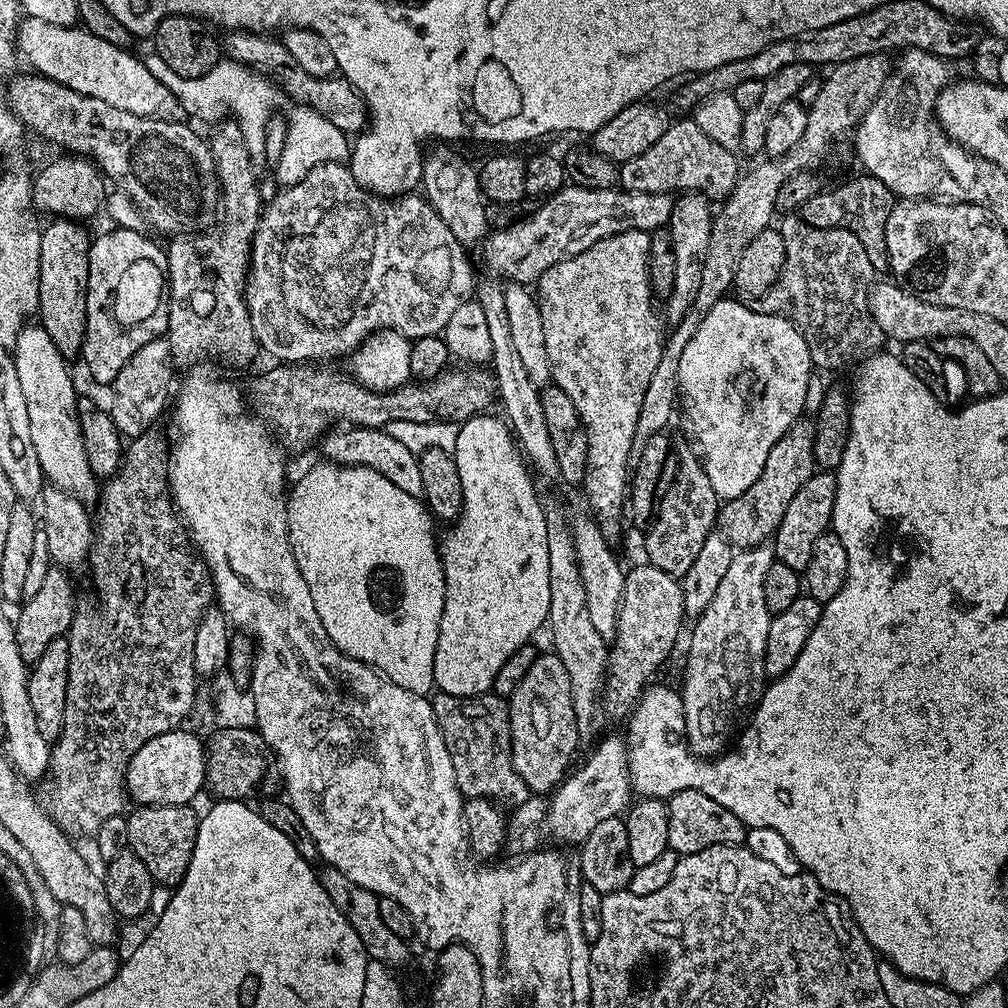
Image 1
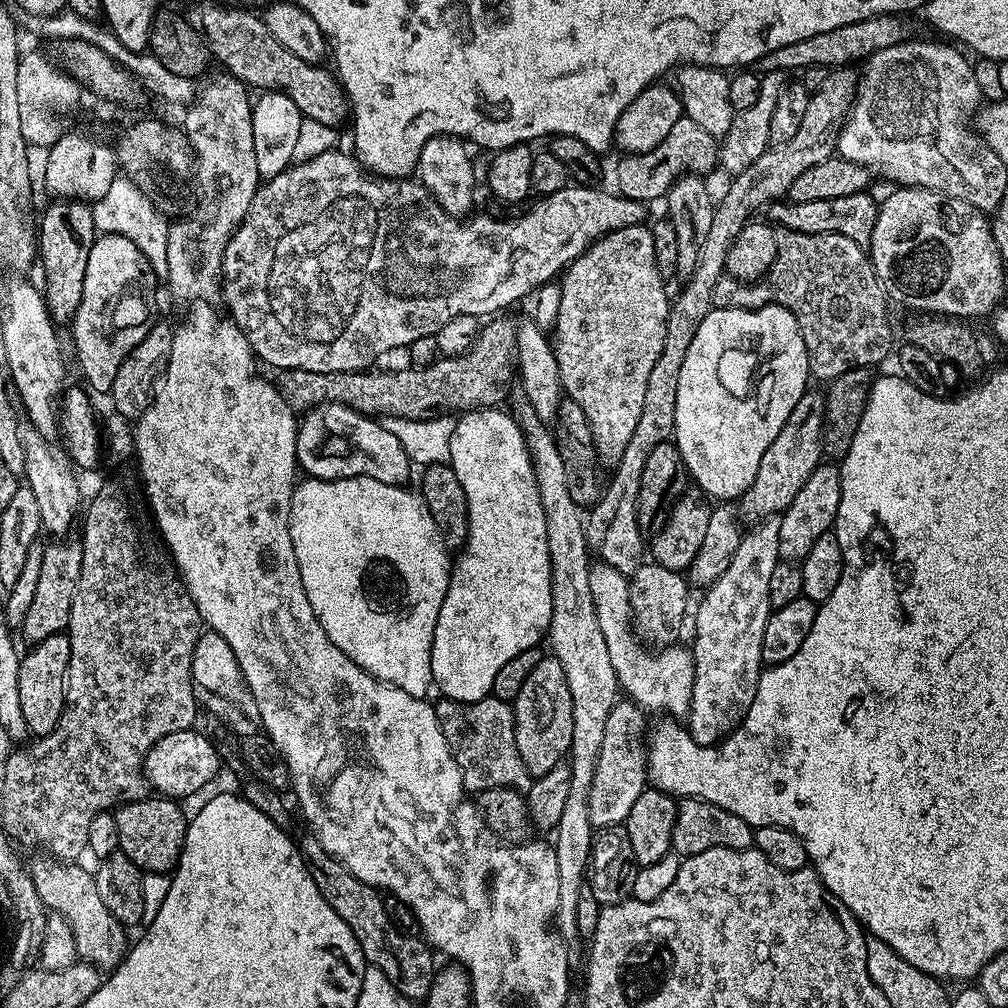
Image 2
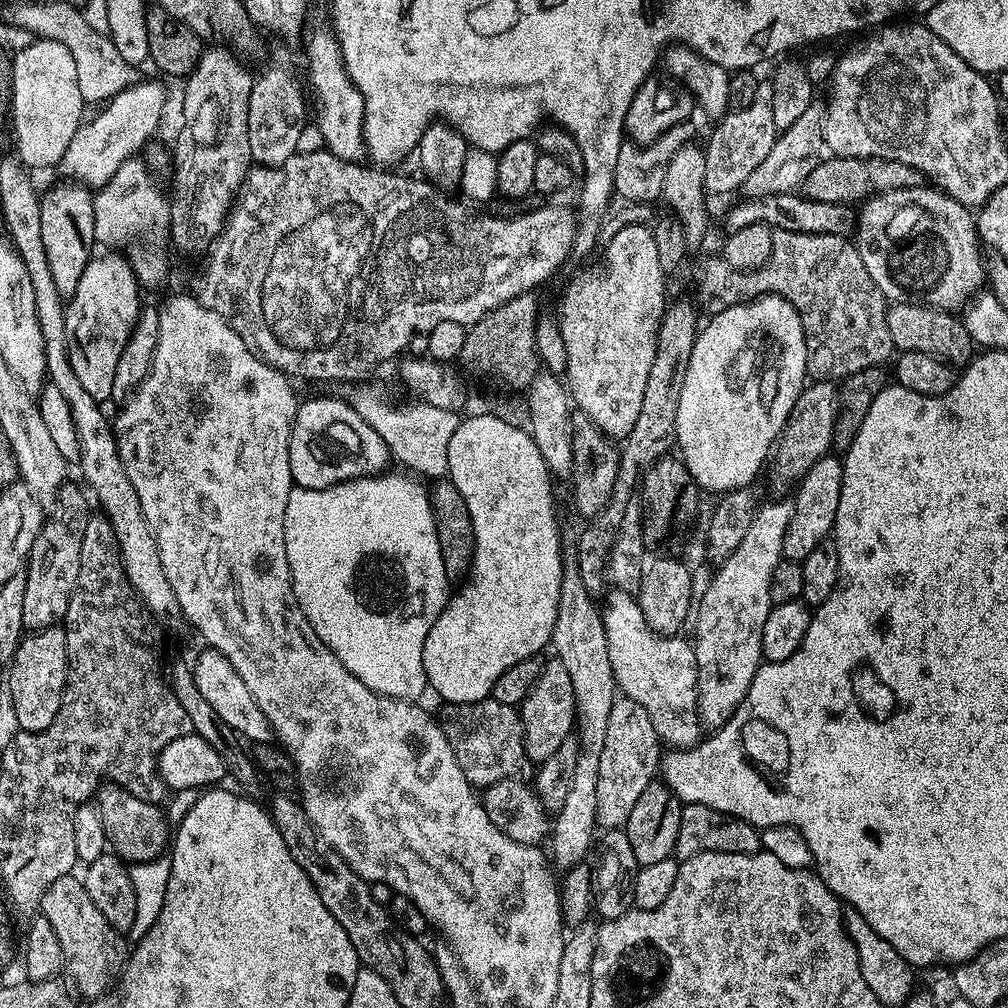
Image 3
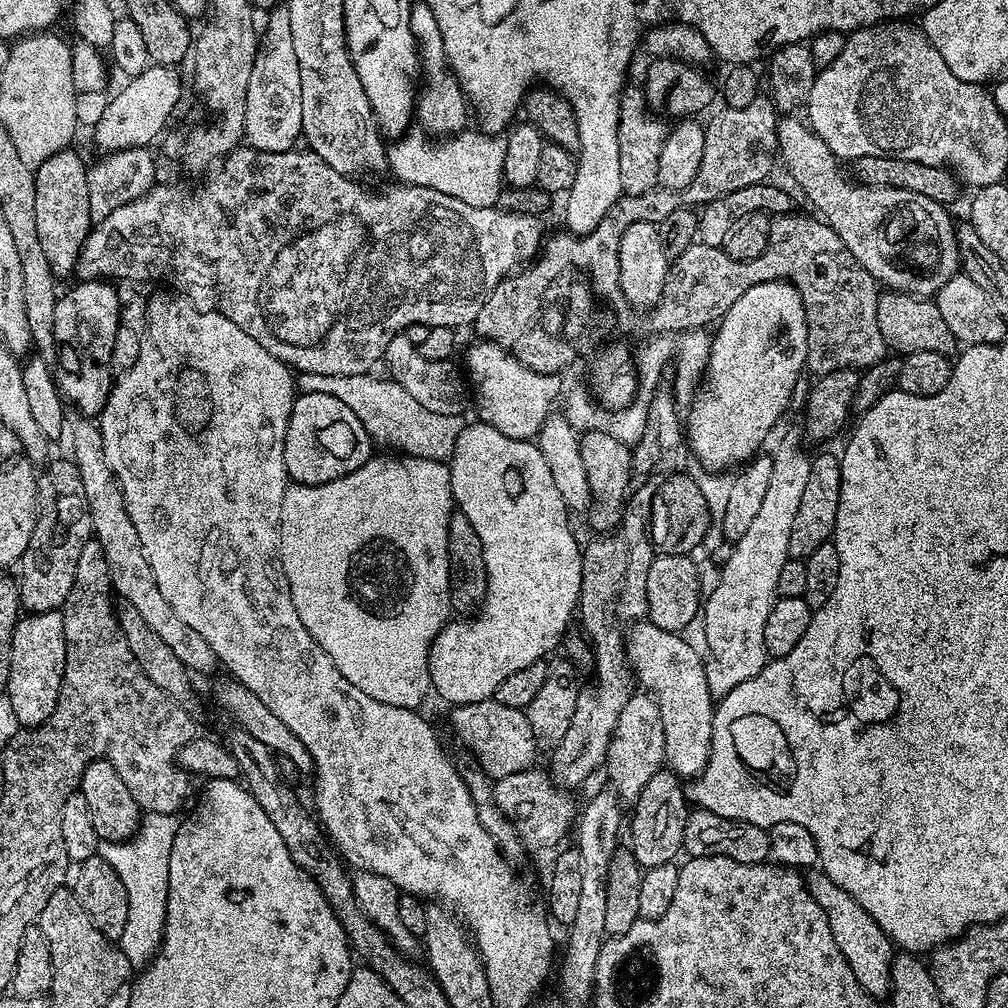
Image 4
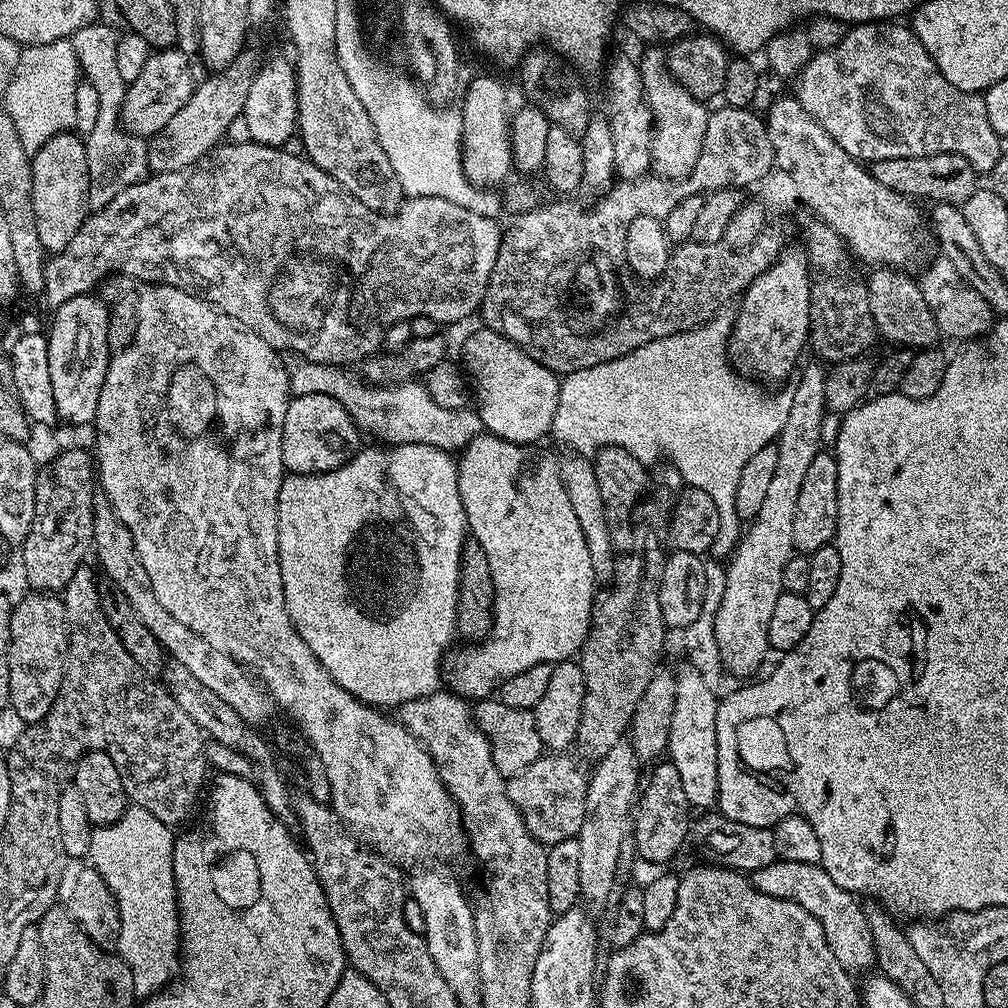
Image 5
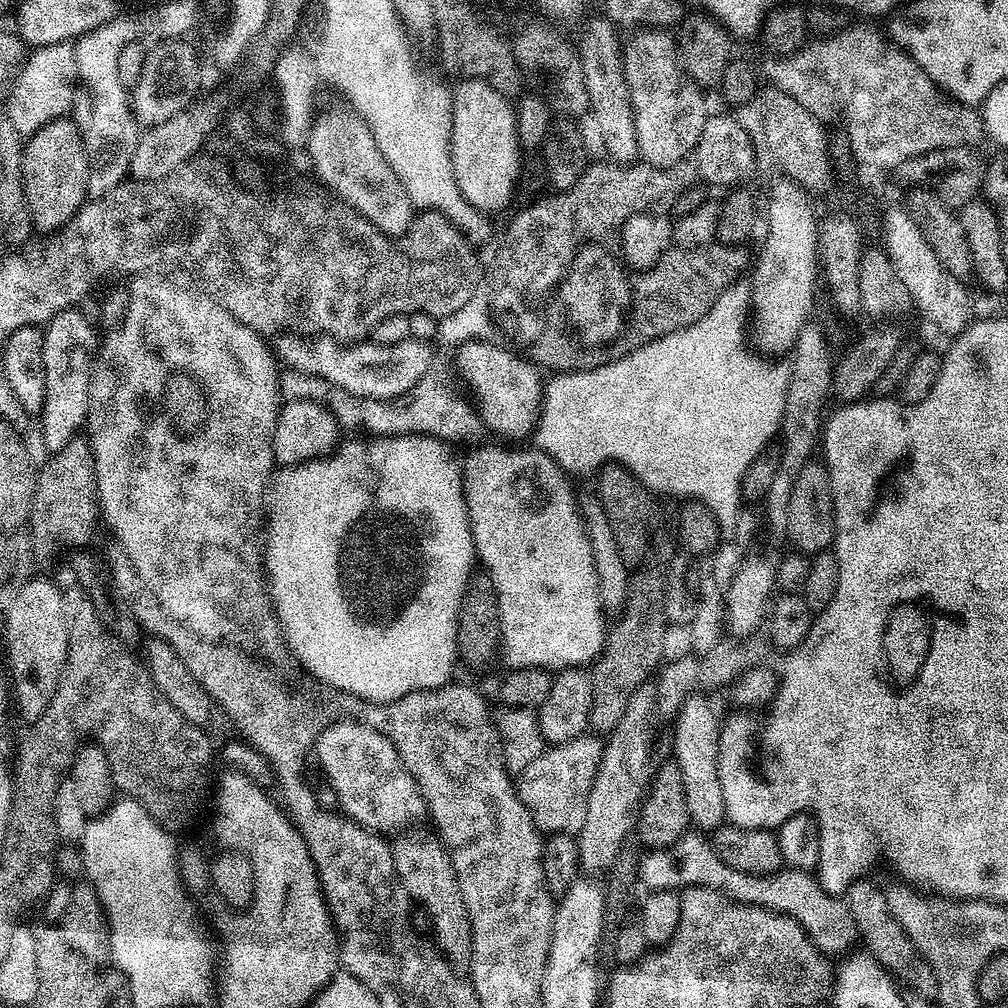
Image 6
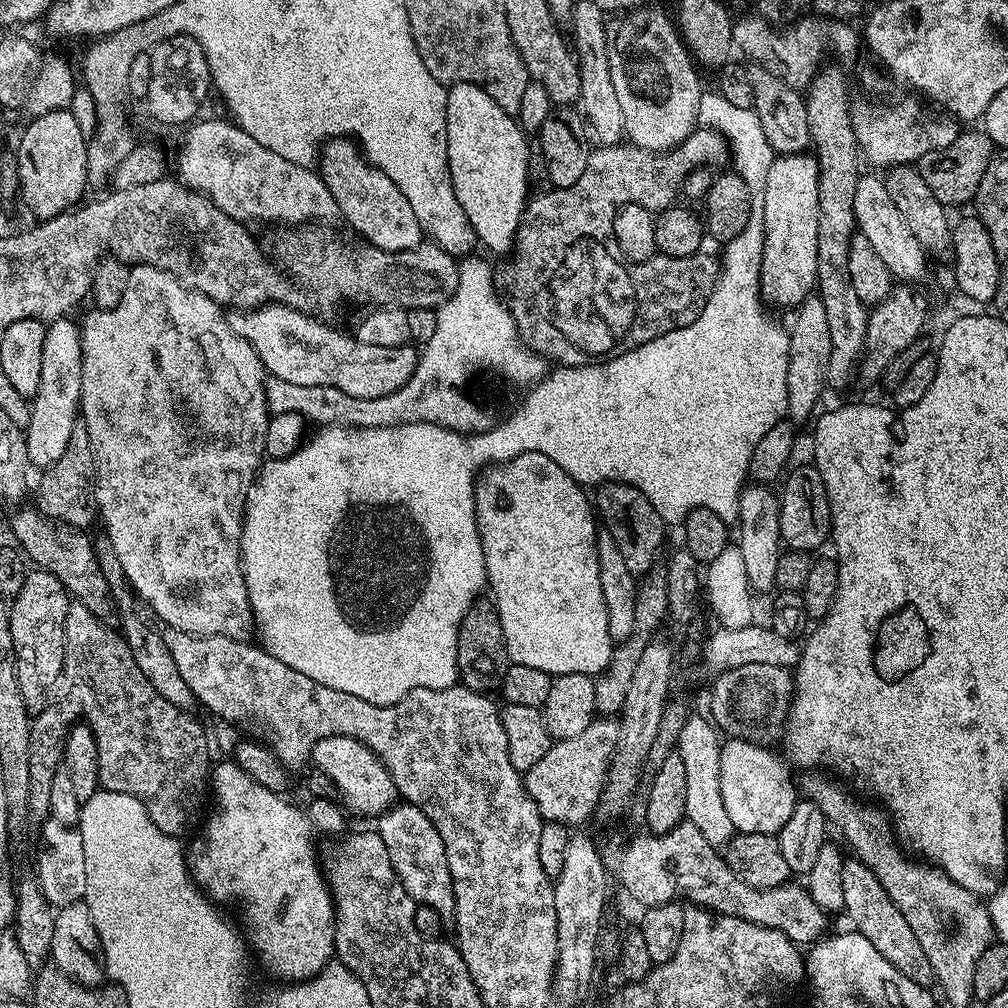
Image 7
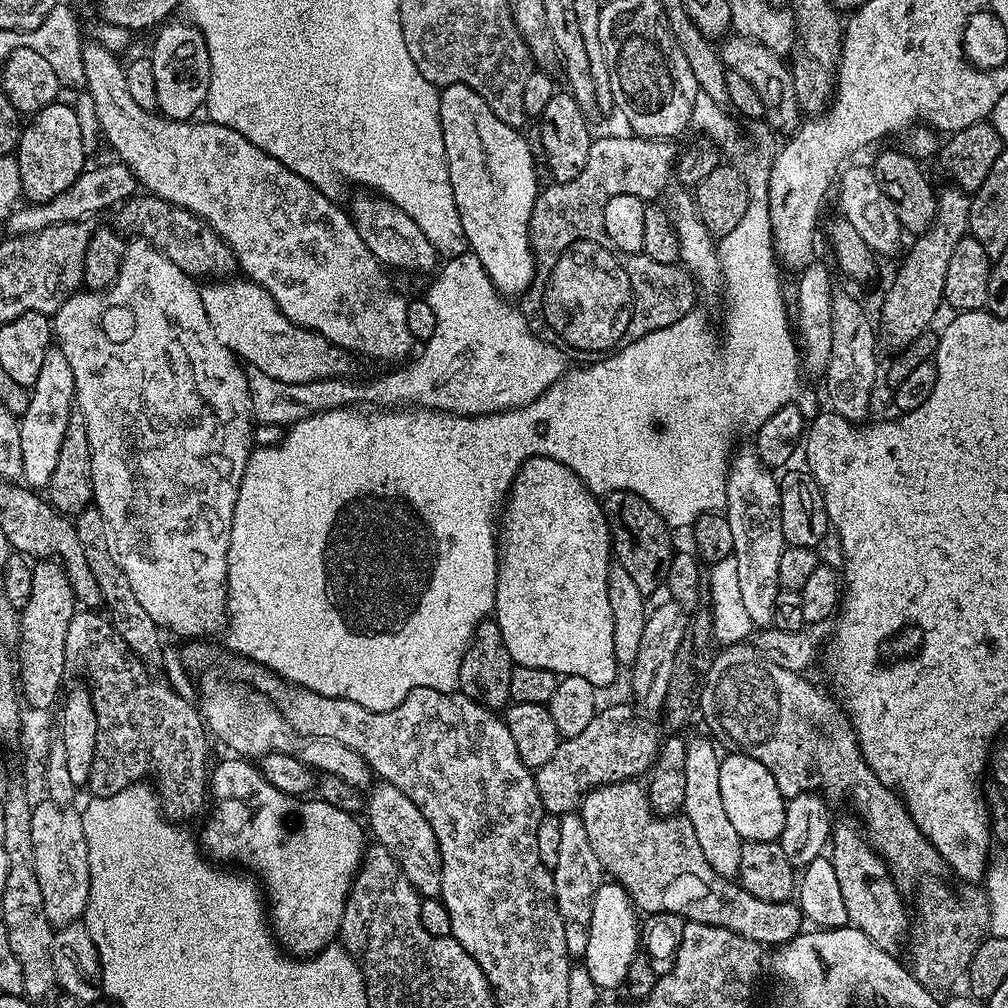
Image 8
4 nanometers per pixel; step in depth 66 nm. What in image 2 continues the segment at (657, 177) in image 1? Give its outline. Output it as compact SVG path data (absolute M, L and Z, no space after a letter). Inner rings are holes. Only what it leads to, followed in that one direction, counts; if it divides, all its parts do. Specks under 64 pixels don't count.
M681 118L674 122L670 134L658 146L649 152L637 152L624 154L616 164L616 184L619 195L649 202L667 197L668 189L673 182L685 174L708 174L708 171L718 164L718 140L717 137L706 134L698 122L687 118ZM620 187L620 188L619 188Z

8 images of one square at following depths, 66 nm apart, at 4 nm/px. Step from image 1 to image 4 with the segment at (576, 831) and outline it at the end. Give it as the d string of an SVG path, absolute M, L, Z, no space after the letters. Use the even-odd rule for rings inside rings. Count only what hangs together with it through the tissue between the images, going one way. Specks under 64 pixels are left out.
M637 691L618 714L618 724L614 726L608 747L606 769L612 779L611 787L621 801L636 801L638 794L642 794L642 786L646 786L646 782L650 782L650 778L665 767L665 750L666 738L662 735L662 714L658 710L658 702L647 691Z

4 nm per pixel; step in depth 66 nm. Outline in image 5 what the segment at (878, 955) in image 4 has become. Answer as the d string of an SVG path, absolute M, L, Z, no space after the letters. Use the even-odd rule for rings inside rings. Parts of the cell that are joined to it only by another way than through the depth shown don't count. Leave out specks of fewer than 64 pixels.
M778 858L770 866L762 866L762 870L751 873L750 879L762 894L792 900L802 906L802 910L814 914L822 926L830 950L834 950L834 958L838 958L848 972L859 974L875 965L874 940L866 922L864 907L853 893L830 878L827 867L810 862L786 862Z

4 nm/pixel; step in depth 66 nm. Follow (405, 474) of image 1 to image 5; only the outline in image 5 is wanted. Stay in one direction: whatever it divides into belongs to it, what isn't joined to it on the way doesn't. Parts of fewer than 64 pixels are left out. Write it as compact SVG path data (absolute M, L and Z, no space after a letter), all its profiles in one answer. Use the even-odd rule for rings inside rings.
M308 394L291 397L282 424L282 460L293 475L329 472L344 465L359 447L360 432L340 402L329 395Z

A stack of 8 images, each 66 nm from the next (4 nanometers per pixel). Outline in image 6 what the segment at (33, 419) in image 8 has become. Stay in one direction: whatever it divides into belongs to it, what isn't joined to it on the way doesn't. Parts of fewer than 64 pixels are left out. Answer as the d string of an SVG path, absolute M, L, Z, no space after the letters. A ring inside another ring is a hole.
M70 307L59 312L44 328L42 366L46 366L46 394L38 420L40 436L49 453L62 450L62 446L66 446L66 442L79 433L76 431L85 427L88 418L88 391L92 381L92 366L96 363L98 335L92 329L91 322L76 311L80 310Z

